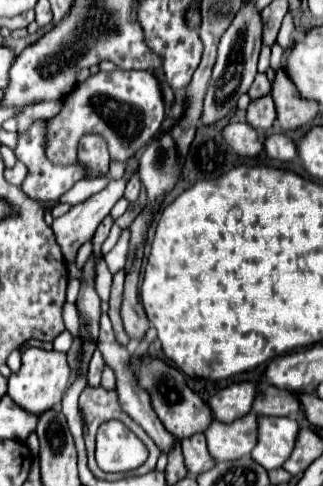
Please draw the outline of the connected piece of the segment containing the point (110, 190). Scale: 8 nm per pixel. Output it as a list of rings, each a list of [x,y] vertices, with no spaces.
[[[134,154],[132,158],[128,158],[128,162],[126,162],[126,172],[124,172],[124,176],[122,176],[120,180],[110,178],[108,186],[106,186],[102,192],[92,194],[88,200],[84,200],[84,202],[80,202],[80,204],[72,206],[68,214],[64,214],[64,216],[60,216],[60,218],[54,218],[52,228],[54,228],[56,240],[58,240],[60,248],[62,248],[62,254],[66,256],[66,260],[68,260],[68,262],[76,260],[76,252],[78,252],[78,248],[94,236],[96,228],[98,228],[98,226],[100,226],[100,222],[102,222],[102,220],[110,214],[112,206],[114,206],[114,204],[116,204],[116,202],[124,196],[124,188],[126,188],[126,184],[128,184],[128,180],[130,180],[130,176],[138,172],[138,162],[140,162],[140,154]]]

